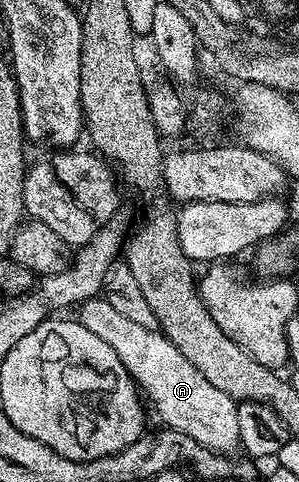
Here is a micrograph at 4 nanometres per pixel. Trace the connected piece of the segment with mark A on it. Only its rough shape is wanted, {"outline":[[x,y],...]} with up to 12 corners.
{"outline":[[103,296],[78,321],[118,352],[167,429],[241,449],[237,402]]}

